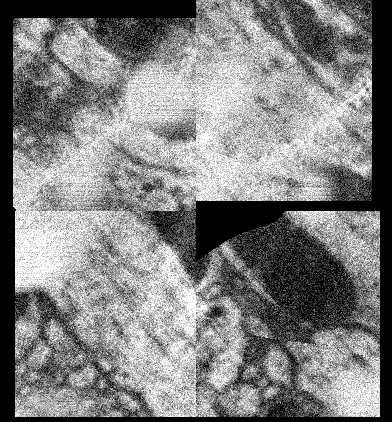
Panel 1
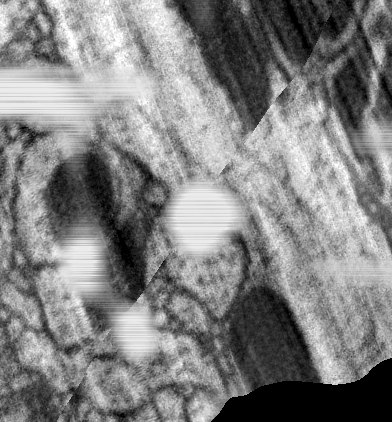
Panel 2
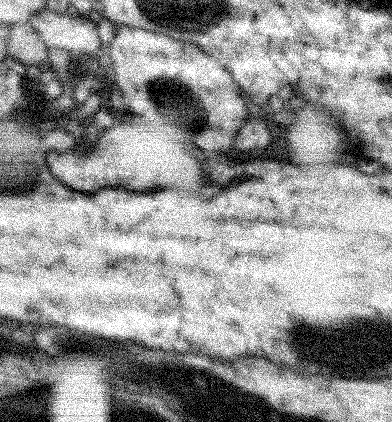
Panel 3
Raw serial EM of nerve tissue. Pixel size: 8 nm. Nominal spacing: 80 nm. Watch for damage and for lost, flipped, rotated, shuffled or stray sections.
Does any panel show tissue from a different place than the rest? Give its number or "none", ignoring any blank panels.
none

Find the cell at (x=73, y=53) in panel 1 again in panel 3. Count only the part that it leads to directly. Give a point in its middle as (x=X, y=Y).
(x=57, y=30)

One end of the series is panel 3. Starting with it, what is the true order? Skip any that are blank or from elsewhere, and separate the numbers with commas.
3, 1, 2

